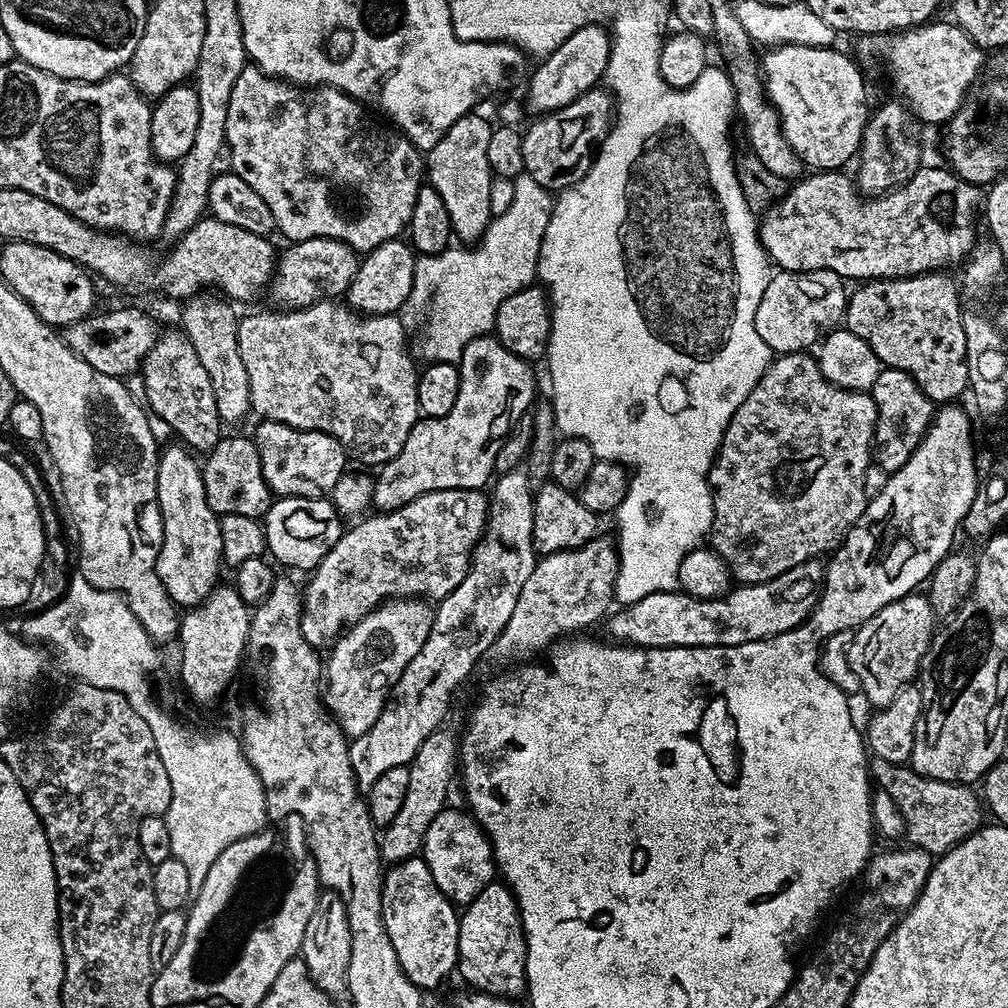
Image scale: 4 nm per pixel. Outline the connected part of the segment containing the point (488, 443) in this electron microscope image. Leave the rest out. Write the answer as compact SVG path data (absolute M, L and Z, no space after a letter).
M489 334L474 338L462 350L458 367L458 399L450 414L417 420L410 430L410 438L406 438L406 446L390 462L379 465L380 473L375 473L373 479L371 502L376 512L393 512L434 490L483 489L493 479L502 442L516 421L533 407L532 395L536 392L533 365L510 354L495 335Z

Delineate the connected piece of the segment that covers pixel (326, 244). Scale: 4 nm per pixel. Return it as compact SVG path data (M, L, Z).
M310 238L297 240L287 245L285 252L279 253L276 271L272 274L270 293L273 305L284 310L309 308L319 300L340 298L347 293L360 268L361 257L348 244L330 238Z

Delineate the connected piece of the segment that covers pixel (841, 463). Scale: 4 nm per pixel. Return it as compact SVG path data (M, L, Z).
M794 352L780 354L773 359L768 369L762 374L762 378L758 378L754 390L750 390L748 397L740 403L738 410L730 418L720 448L716 452L716 460L712 463L712 469L708 471L708 485L712 488L710 547L724 559L724 565L727 566L733 581L741 585L765 584L767 580L786 574L786 570L794 570L794 566L802 562L823 557L823 552L828 554L840 547L840 541L858 522L858 518L863 514L869 501L863 493L863 482L866 479L868 466L873 463L872 435L875 433L876 407L874 398L869 393L834 386L816 365L815 355Z

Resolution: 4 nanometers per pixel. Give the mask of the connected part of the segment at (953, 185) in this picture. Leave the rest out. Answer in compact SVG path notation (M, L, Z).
M922 166L900 187L871 198L861 195L854 187L853 177L843 176L843 171L813 171L808 174L812 176L797 179L783 200L777 200L763 213L758 224L760 245L777 269L785 272L830 270L841 278L856 280L852 282L919 276L922 272L948 270L951 264L963 265L978 243L972 211L981 207L982 192L977 185L967 184L955 172L944 168Z

